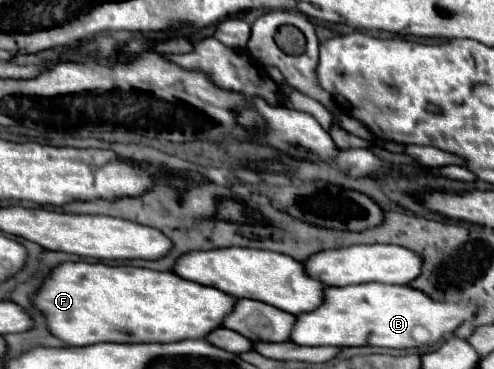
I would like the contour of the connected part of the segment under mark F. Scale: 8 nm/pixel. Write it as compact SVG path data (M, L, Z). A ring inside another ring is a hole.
M77 261L77 263L63 263L59 267L55 267L51 271L51 277L43 283L43 289L33 297L33 305L39 307L47 315L49 331L55 337L59 337L61 341L65 341L67 345L83 347L83 345L103 343L103 341L111 341L111 343L153 343L153 341L155 343L173 343L173 341L183 341L183 339L205 339L211 331L223 327L223 315L227 315L227 311L231 311L231 307L235 307L235 297L231 297L227 293L221 293L219 289L213 289L213 287L207 287L207 285L199 285L195 281L187 281L187 279L183 279L177 273L171 273L171 271L159 273L159 271L131 267L131 265L105 265L105 263Z

